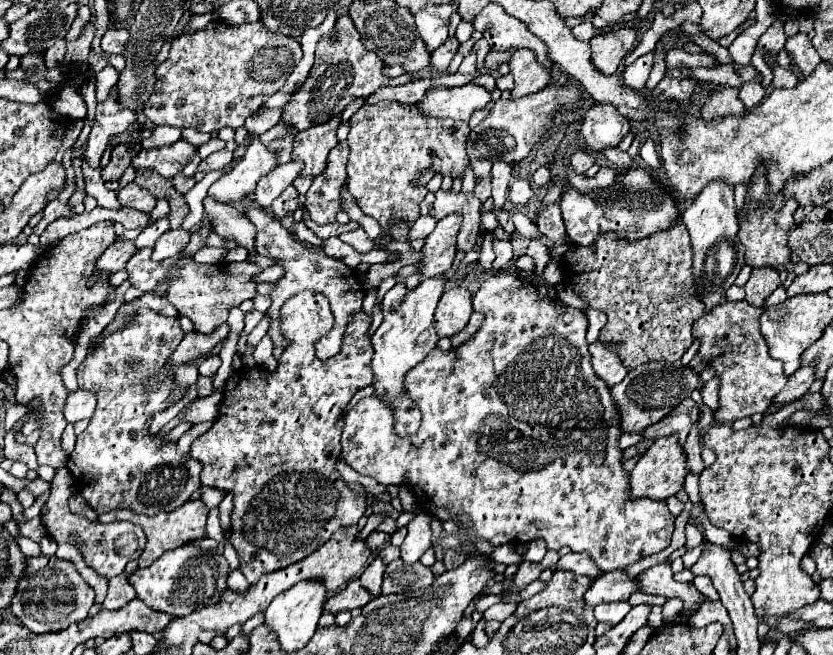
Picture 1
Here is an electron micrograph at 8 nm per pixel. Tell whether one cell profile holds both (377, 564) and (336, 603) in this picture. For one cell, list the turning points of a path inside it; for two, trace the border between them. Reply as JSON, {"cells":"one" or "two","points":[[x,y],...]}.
{"cells":"two","points":[[359,579],[361,581],[361,584],[365,586],[367,590],[370,590],[370,593],[373,593],[375,596]]}

